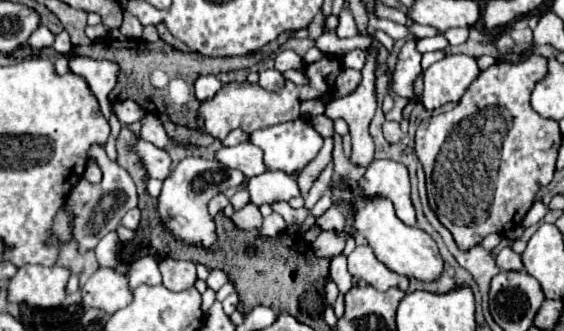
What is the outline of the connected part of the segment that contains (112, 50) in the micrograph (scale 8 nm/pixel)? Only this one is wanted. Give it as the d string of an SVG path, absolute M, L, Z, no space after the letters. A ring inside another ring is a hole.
M291 31L280 34L276 40L265 45L263 49L253 52L252 56L210 58L202 56L202 54L194 54L194 52L180 52L174 46L166 44L164 40L148 44L146 40L132 40L132 38L126 38L126 40L108 38L104 42L94 42L90 46L74 46L72 52L74 54L84 54L84 56L90 56L90 58L108 58L108 60L114 60L114 62L120 64L118 84L110 92L112 102L120 102L120 100L130 98L130 100L138 102L138 106L146 112L168 114L175 124L189 128L199 128L201 123L197 113L200 102L196 101L193 88L196 78L202 76L202 74L214 74L216 76L221 72L250 68L258 61L276 52L290 38L291 34ZM148 76L150 76L150 80L148 80ZM150 82L154 88L150 86Z

